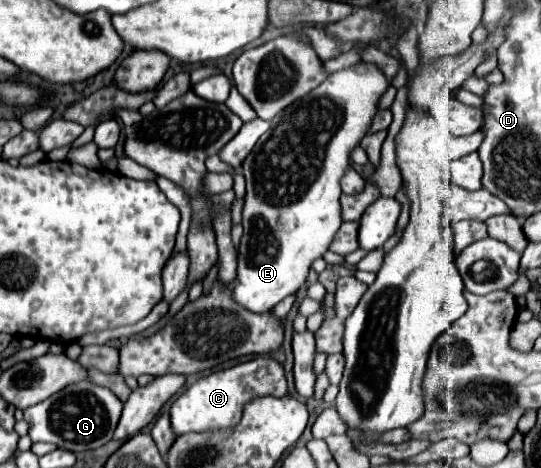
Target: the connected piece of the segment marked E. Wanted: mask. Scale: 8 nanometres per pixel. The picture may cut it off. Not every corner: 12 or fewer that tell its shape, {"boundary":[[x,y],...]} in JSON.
{"boundary":[[360,61],[242,163],[232,299],[270,313],[340,227],[388,81]]}

